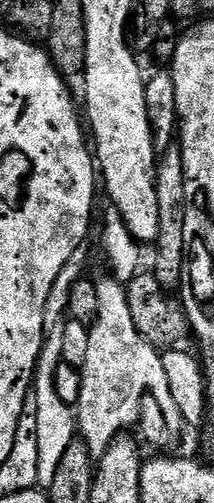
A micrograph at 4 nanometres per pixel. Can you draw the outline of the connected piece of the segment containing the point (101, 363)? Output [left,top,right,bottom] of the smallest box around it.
[73,276,165,460]

